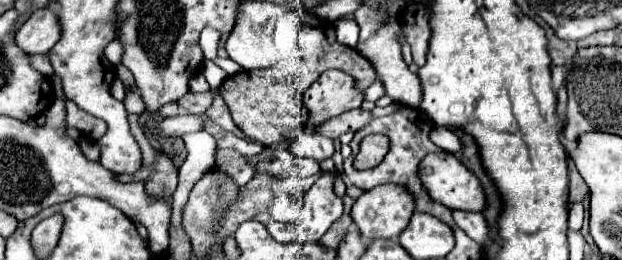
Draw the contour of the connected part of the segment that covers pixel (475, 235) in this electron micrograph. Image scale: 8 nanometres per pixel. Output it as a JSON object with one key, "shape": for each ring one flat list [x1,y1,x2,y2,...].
{"shape":[[453,210,453,220,455,224,475,242,483,244,487,240,487,224,485,224,485,218,481,216,481,212,463,212,463,210]]}

